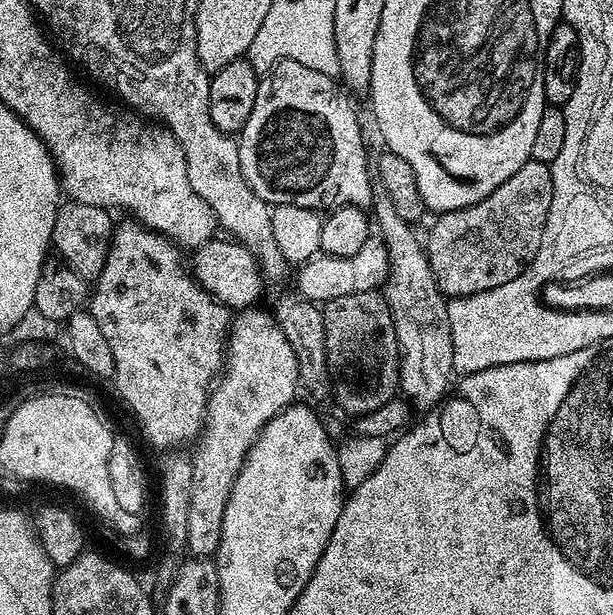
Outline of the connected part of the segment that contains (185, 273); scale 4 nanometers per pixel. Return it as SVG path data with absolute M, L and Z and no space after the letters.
M132 219L118 220L116 222L113 238L109 240L109 254L107 263L103 263L103 271L97 277L91 289L91 296L87 301L87 312L99 323L99 328L103 331L103 336L107 338L107 344L111 346L111 355L115 358L115 371L113 372L112 384L117 384L117 393L125 400L125 405L137 416L137 421L141 424L141 433L160 451L173 451L178 447L185 447L188 443L196 442L201 436L201 430L205 427L205 408L209 402L209 391L211 386L221 376L222 368L225 364L225 351L227 348L227 338L231 328L231 313L220 301L216 301L201 284L193 277L192 272L181 262L182 250L174 245L169 238L157 233L153 229L148 229L139 221Z

